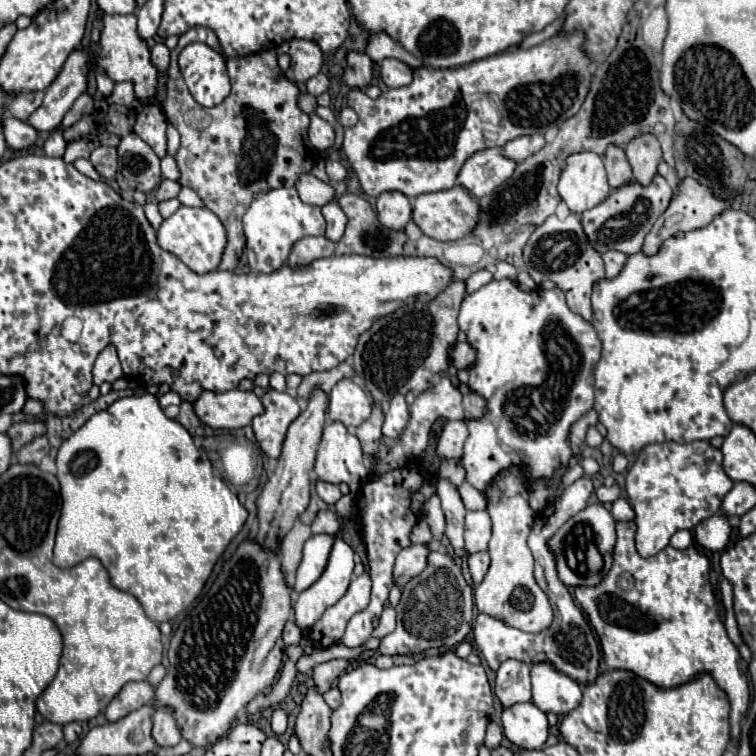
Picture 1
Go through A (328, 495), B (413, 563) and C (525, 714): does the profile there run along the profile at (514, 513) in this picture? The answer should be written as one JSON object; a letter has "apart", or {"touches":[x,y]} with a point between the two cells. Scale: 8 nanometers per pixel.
{"A":"apart","B":"apart","C":"apart"}

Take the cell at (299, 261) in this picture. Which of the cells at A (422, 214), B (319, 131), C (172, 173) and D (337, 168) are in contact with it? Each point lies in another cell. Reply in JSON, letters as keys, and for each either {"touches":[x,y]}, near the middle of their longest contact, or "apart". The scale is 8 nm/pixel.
{"A":"apart","B":"apart","C":"apart","D":"apart"}

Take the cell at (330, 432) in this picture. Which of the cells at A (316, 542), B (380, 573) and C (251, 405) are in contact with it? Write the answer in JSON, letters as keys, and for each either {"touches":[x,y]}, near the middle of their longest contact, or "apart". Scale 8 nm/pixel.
{"A":"apart","B":{"touches":[359,487]},"C":"apart"}

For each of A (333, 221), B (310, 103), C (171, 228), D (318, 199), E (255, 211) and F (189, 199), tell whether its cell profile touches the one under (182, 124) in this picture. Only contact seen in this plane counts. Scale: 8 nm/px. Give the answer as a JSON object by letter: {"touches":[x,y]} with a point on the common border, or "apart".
{"A":"apart","B":{"touches":[298,104]},"C":{"touches":[224,229]},"D":{"touches":[300,176]},"E":{"touches":[248,208]},"F":{"touches":[196,193]}}

